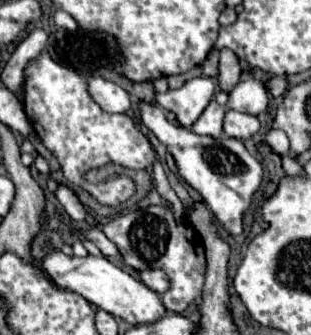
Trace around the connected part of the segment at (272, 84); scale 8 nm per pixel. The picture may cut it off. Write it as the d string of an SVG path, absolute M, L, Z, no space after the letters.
M273 77L273 79L269 79L267 87L269 87L271 95L283 95L289 89L289 81L285 77Z

